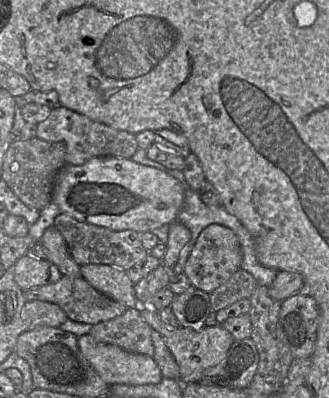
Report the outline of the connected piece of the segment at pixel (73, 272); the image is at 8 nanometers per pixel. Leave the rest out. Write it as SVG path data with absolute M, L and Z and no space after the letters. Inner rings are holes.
M49 227L40 243L47 250L47 260L57 266L62 276L81 277L80 265L71 257L65 239L58 229Z

